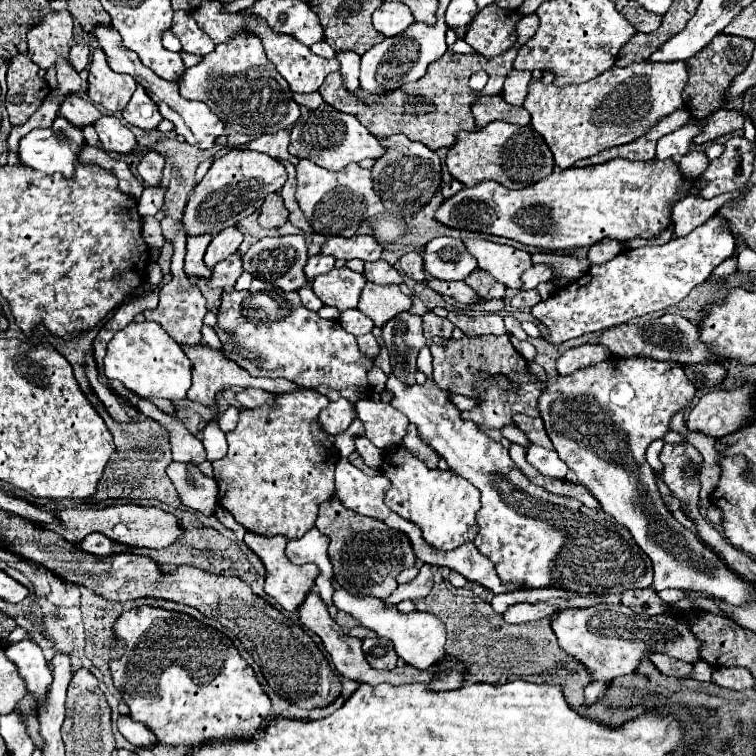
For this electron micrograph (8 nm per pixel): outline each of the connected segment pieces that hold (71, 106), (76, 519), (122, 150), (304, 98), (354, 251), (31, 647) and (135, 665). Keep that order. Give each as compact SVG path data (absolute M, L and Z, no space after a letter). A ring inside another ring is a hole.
M68 95L60 107L60 115L70 121L72 125L78 125L78 129L84 129L88 125L94 125L102 113L98 107L86 99L78 99L76 95Z
M114 505L104 509L60 509L56 511L58 525L38 525L42 529L58 531L66 541L80 543L88 533L102 533L110 537L114 543L130 545L130 547L148 547L148 549L162 549L174 543L182 529L172 513L166 513L158 507L140 507L140 505Z
M104 115L96 125L94 125L98 137L100 137L100 143L106 151L114 151L114 153L120 153L120 155L132 155L136 153L136 137L134 133L124 127L120 123L120 119L116 119L114 115Z
M318 91L314 93L302 93L302 95L292 95L292 99L300 105L300 107L306 107L306 109L318 109L320 105L324 105L322 97L318 95Z
M354 235L350 239L330 237L322 245L322 255L332 255L334 259L360 259L360 261L378 261L382 245L372 235Z
M26 639L6 647L4 653L12 663L16 663L20 675L24 677L34 701L32 709L38 713L38 705L46 701L46 689L50 687L50 681L52 681L52 671L42 655L42 649L36 643Z
M148 605L124 611L114 631L116 637L126 643L124 657L110 663L114 687L130 707L130 717L152 729L160 745L182 745L192 749L212 739L250 739L270 715L272 703L260 687L252 667L220 631L206 627L190 615Z

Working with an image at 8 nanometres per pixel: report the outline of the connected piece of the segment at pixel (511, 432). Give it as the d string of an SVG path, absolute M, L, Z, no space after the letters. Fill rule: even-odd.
M507 425L504 426L500 431L503 437L507 438L512 443L517 443L524 447L530 445L530 441L528 441L526 435L524 435L524 433L520 431L520 429L518 429L516 426Z

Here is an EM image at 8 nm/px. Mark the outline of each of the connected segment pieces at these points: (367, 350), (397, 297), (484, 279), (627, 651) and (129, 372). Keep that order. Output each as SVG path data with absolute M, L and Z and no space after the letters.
M370 333L370 335L362 335L362 337L358 337L356 339L356 343L358 343L358 347L360 347L360 351L364 353L364 355L368 355L368 357L376 357L376 349L378 349L378 343L376 343L376 337Z
M370 281L366 283L358 303L358 309L370 317L376 327L382 327L386 321L410 307L412 299L406 297L398 285L376 285Z
M476 269L474 273L470 273L466 279L464 279L466 285L470 285L476 293L478 293L478 299L480 301L492 301L492 299L504 299L504 291L506 287L498 281L494 281L494 277L490 277L490 273L482 271L482 269Z
M604 603L582 609L562 609L552 615L552 631L558 637L558 645L590 671L592 681L584 689L586 707L598 701L598 697L604 691L604 685L610 685L620 675L632 673L644 655L664 653L686 663L696 663L700 659L700 641L692 635L686 623L666 615L638 615L630 607L620 603Z
M132 321L112 337L104 357L104 377L120 381L128 391L148 399L162 397L170 401L184 401L186 391L192 385L190 361L186 359L182 347L170 335L166 335L158 323L152 321Z

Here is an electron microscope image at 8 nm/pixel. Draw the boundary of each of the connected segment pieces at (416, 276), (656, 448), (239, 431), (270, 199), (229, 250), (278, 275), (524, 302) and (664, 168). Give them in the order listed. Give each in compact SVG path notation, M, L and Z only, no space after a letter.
M416 251L404 253L404 255L400 257L400 269L402 269L408 277L412 277L414 281L424 281L424 279L426 279L422 255L416 253Z
M654 441L654 443L648 447L648 451L646 451L648 463L654 467L656 475L660 475L660 471L662 471L662 463L660 463L660 459L658 459L658 455L660 455L662 447L664 447L664 441Z
M298 389L296 393L274 395L272 405L258 409L240 409L240 421L234 431L226 433L228 455L214 461L214 479L218 481L218 503L248 531L258 535L284 535L286 539L298 539L314 527L320 503L334 495L334 467L340 459L329 441L329 449L321 440L329 440L318 424L318 415L330 401L316 389Z
M270 193L260 207L258 223L262 229L276 229L288 221L288 211L282 205L282 197L278 193Z
M228 227L224 229L222 233L218 233L212 243L208 245L208 251L206 251L206 265L212 269L216 263L220 263L222 259L226 259L228 255L236 253L238 247L242 243L242 233L238 231L238 227Z
M278 235L278 237L264 237L258 243L254 243L244 255L242 255L242 267L244 271L252 273L256 279L268 281L272 285L278 285L284 291L298 291L300 287L308 285L304 277L304 265L306 265L308 253L306 243L302 235Z
M536 289L530 291L520 291L516 297L512 297L512 307L514 309L530 309L540 301L540 295Z
M614 159L594 167L570 167L558 173L552 173L538 183L510 191L504 189L500 183L482 181L476 187L464 187L450 199L446 199L434 213L434 219L452 229L466 229L478 231L488 235L498 235L506 239L514 239L518 243L538 247L544 251L558 251L558 249L576 249L576 247L590 247L606 237L618 239L622 245L634 237L656 237L662 229L672 223L672 207L680 197L684 177L678 173L678 165L672 159L666 161L626 161Z

